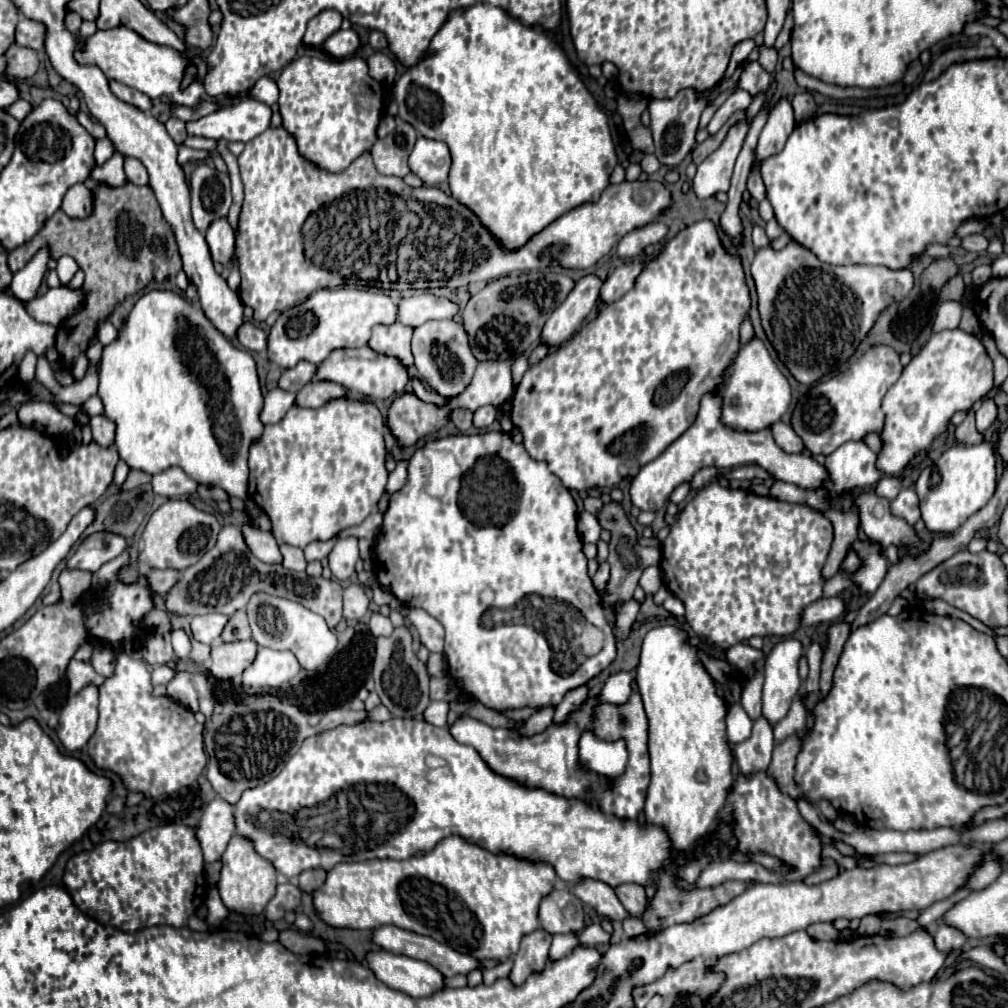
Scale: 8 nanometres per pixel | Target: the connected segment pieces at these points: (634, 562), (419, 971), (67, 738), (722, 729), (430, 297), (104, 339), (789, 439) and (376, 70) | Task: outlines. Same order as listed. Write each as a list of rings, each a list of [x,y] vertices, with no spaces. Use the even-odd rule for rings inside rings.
[[[612,500],[612,502],[604,504],[602,510],[600,510],[600,514],[598,514],[598,520],[600,520],[600,526],[612,534],[612,538],[610,538],[610,556],[608,556],[610,582],[608,582],[608,590],[606,590],[606,602],[608,604],[622,604],[622,602],[628,602],[632,598],[632,592],[638,586],[638,580],[640,580],[642,570],[646,566],[660,564],[662,554],[656,548],[642,548],[638,544],[636,530],[630,524],[630,518],[624,512],[624,508],[622,508],[620,502],[614,502]]]
[[[386,950],[370,952],[366,960],[378,980],[412,998],[424,998],[444,990],[444,976],[424,960],[390,954]]]
[[[88,686],[66,700],[60,712],[56,734],[66,750],[74,752],[86,746],[98,720],[98,686]]]
[[[658,626],[646,634],[642,642],[640,664],[636,668],[636,684],[648,716],[648,750],[652,774],[644,814],[648,824],[660,824],[666,828],[676,850],[686,850],[714,826],[716,814],[724,806],[724,800],[732,786],[734,754],[726,736],[728,706],[726,700],[718,696],[716,682],[702,664],[698,648],[690,648],[688,634],[676,626]],[[698,770],[706,774],[704,782],[696,778]]]
[[[418,294],[412,298],[402,298],[398,304],[398,322],[418,328],[428,320],[448,320],[460,312],[460,306],[448,298],[434,294]]]
[[[102,320],[100,324],[98,324],[98,338],[100,338],[100,342],[102,344],[110,344],[114,338],[116,338],[116,328],[108,322],[108,320]]]
[[[784,422],[772,424],[772,434],[774,434],[776,444],[784,452],[788,452],[788,454],[800,454],[800,452],[804,452],[804,444],[802,444],[800,436],[792,430],[790,424],[784,424]]]
[[[376,52],[372,56],[368,56],[368,68],[370,68],[370,76],[378,82],[384,84],[392,84],[394,76],[396,76],[396,64],[390,56],[386,56],[384,52]]]

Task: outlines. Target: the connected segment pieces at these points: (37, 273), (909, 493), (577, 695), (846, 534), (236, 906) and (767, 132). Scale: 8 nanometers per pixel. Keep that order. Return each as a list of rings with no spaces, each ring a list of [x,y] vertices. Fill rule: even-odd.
[[[44,246],[20,272],[14,274],[10,290],[18,300],[30,302],[38,296],[38,288],[44,282],[44,274],[48,270],[48,260],[50,260],[50,248]]]
[[[902,488],[900,494],[890,502],[890,508],[894,516],[904,518],[910,526],[914,526],[920,520],[920,500],[914,488]]]
[[[580,686],[580,688],[576,688],[576,690],[570,690],[570,692],[564,696],[564,700],[556,706],[554,722],[556,722],[556,724],[564,724],[564,722],[570,718],[570,714],[576,712],[576,710],[584,704],[586,698],[588,698],[588,688],[586,688],[586,686]]]
[[[826,508],[826,510],[822,510],[822,514],[834,524],[832,550],[830,550],[828,560],[822,568],[822,578],[830,580],[838,572],[840,562],[846,556],[846,546],[852,540],[856,540],[856,536],[858,536],[858,514],[856,514],[854,508],[848,510],[848,512],[840,512],[836,508]]]
[[[234,834],[222,856],[222,872],[220,872],[220,882],[218,882],[218,890],[220,890],[220,898],[224,906],[228,910],[238,910],[244,914],[262,912],[268,900],[276,894],[276,884],[278,884],[276,878],[278,878],[276,868],[272,868],[272,864],[268,864],[268,860],[264,860],[252,848],[252,842],[246,836]]]
[[[780,98],[770,110],[768,122],[762,128],[762,134],[756,146],[756,162],[760,164],[760,160],[764,160],[766,156],[780,152],[794,128],[796,128],[796,120],[794,120],[792,104],[788,98]]]

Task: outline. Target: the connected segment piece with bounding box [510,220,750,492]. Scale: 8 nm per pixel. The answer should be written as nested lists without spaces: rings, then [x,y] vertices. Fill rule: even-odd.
[[[700,220],[700,222],[684,228],[672,240],[664,242],[662,254],[644,268],[644,272],[638,276],[634,288],[628,294],[624,294],[620,300],[616,300],[612,304],[602,306],[598,316],[592,322],[582,326],[568,342],[550,350],[550,354],[546,358],[542,358],[538,364],[532,364],[526,370],[522,382],[516,386],[516,392],[512,396],[512,410],[510,410],[512,424],[524,436],[526,452],[534,460],[546,460],[550,472],[556,474],[568,490],[580,492],[580,490],[588,490],[588,488],[612,488],[622,478],[636,476],[644,464],[658,458],[678,436],[682,436],[690,428],[690,424],[694,422],[694,418],[698,414],[700,398],[720,384],[720,380],[722,380],[720,376],[722,376],[724,368],[732,362],[732,358],[736,356],[736,352],[740,348],[738,326],[748,316],[748,308],[750,308],[750,294],[748,294],[748,288],[744,282],[742,266],[736,256],[730,256],[724,252],[718,228],[710,220]]]

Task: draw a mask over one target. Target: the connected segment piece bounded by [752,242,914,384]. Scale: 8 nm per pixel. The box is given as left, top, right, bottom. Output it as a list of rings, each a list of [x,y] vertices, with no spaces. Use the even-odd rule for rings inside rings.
[[[790,242],[784,250],[774,250],[772,246],[756,250],[752,278],[756,282],[758,310],[766,336],[776,348],[778,358],[802,384],[812,384],[844,364],[874,326],[878,314],[890,302],[902,300],[914,286],[910,270],[890,270],[884,266],[830,266],[820,262],[816,254],[796,242]]]

